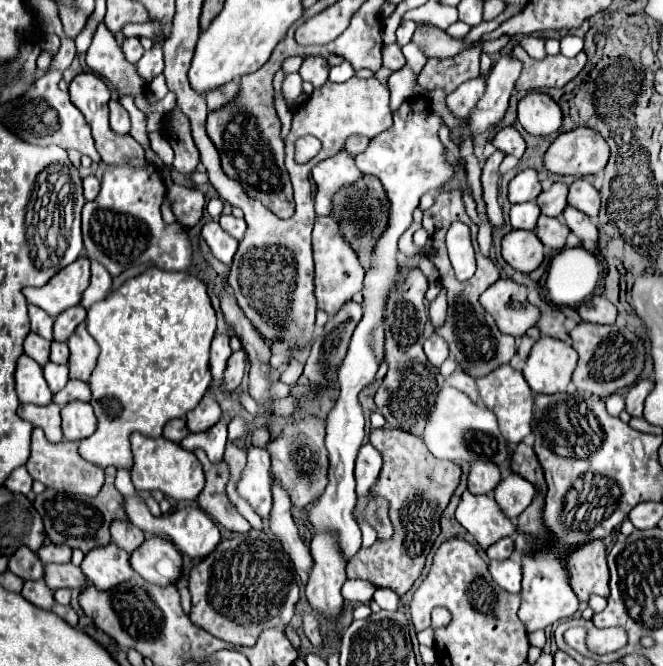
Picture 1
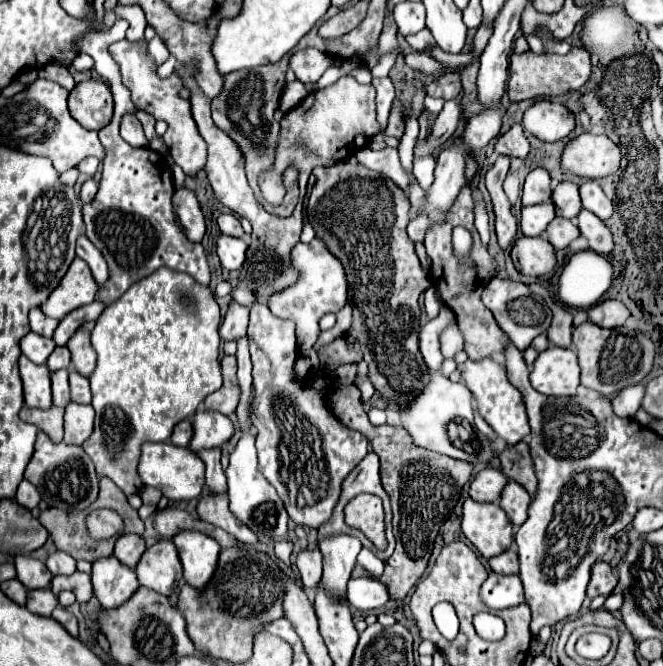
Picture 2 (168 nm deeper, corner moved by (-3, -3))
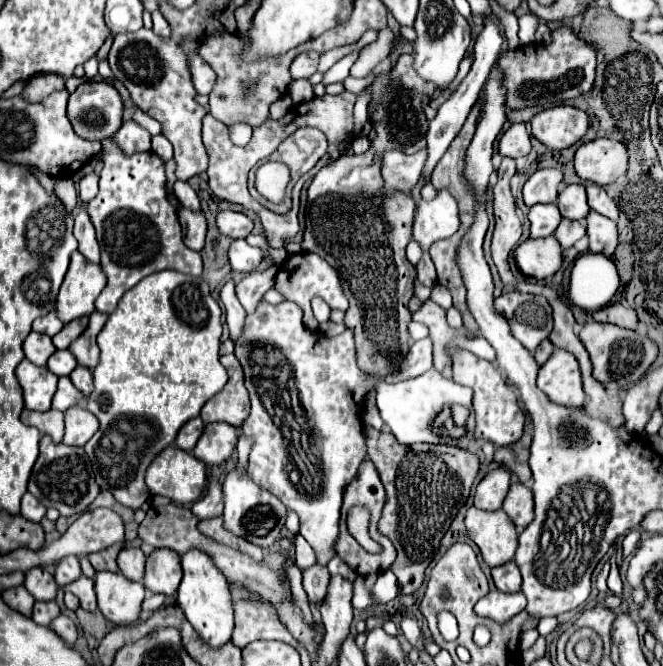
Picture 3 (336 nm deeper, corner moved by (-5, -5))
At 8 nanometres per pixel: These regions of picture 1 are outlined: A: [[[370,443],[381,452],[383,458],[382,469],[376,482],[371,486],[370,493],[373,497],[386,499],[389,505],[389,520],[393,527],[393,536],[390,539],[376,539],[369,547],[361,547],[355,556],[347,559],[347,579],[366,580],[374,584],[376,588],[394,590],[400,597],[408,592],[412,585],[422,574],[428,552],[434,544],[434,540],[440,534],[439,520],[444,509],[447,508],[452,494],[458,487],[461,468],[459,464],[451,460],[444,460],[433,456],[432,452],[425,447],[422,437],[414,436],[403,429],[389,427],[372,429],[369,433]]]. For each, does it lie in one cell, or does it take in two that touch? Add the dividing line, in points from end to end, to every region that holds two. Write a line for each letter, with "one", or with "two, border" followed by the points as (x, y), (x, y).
A: one

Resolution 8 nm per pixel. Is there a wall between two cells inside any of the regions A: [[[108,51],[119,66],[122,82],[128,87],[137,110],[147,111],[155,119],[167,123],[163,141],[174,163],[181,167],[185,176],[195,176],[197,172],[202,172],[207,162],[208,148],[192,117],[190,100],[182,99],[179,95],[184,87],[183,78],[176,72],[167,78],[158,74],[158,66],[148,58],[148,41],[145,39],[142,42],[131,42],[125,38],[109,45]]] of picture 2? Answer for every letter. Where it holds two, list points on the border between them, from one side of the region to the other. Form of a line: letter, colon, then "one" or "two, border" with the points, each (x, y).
A: one

